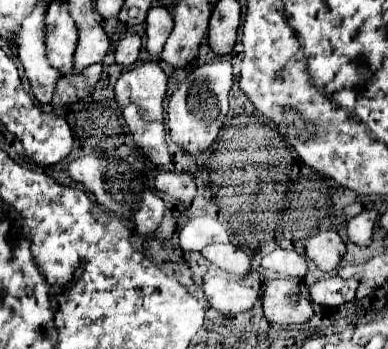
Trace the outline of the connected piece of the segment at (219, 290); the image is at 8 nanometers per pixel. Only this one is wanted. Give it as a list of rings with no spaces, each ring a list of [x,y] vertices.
[[[225,275],[225,277],[211,277],[203,285],[205,295],[213,309],[217,309],[223,315],[235,315],[249,311],[255,301],[259,299],[259,293],[251,287],[245,287],[239,279]]]

